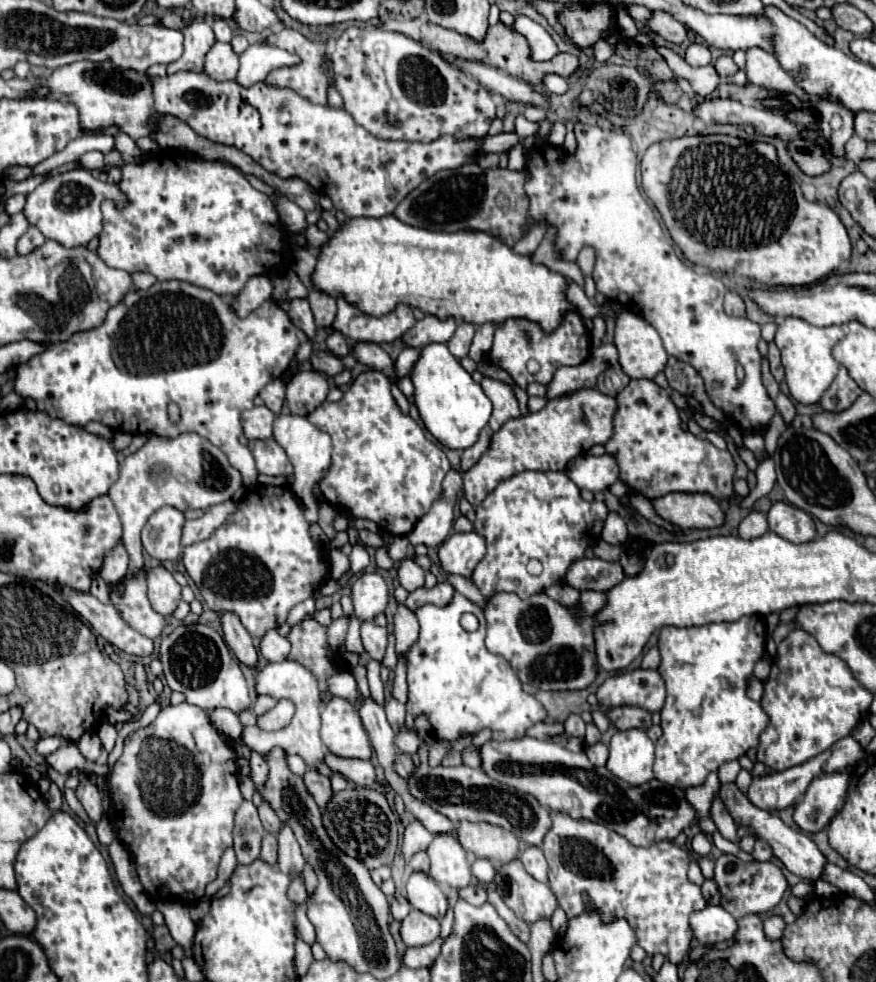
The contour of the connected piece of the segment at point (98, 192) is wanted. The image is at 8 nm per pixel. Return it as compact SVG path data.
M68 171L50 177L38 185L26 199L24 215L30 225L38 227L46 239L54 239L64 247L86 247L102 231L102 201L114 201L118 207L126 207L128 199L118 185L96 179L88 171Z

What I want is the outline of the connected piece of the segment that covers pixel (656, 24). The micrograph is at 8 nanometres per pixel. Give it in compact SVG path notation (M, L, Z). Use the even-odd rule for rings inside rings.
M654 11L654 17L648 21L648 27L654 33L662 35L666 41L676 45L684 43L686 39L686 27L680 21L676 21L670 13L664 13L664 11Z

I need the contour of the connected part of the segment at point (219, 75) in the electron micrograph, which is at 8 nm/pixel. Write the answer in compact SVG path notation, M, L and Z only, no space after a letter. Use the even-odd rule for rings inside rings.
M214 43L214 47L206 55L204 71L216 81L226 81L226 79L236 77L238 67L240 67L238 53L232 49L232 45L230 43Z

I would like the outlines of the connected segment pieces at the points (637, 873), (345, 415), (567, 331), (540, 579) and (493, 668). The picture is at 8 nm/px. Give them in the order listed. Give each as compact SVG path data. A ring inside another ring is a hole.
M552 813L552 827L544 837L542 851L550 867L550 889L554 891L558 905L570 919L582 915L584 911L598 911L604 923L626 919L636 933L636 943L646 951L648 957L662 953L666 961L674 965L682 963L694 939L690 915L706 907L702 889L686 879L690 863L686 849L680 849L672 841L660 841L650 847L634 847L624 837L612 833L604 825L596 825L592 821L576 821L572 817L564 817L564 813Z
M364 371L356 377L356 381L350 385L340 401L320 403L312 413L308 413L308 419L318 429L328 433L334 443L330 471L320 481L320 491L324 499L342 513L374 521L388 535L408 535L414 529L416 521L440 497L442 479L450 471L450 463L444 451L436 443L426 439L420 425L410 415L404 415L400 411L390 393L390 385L390 379L382 371Z
M568 315L568 319L550 335L546 335L540 327L530 325L530 321L524 319L508 319L502 325L496 325L494 331L494 345L488 353L488 361L494 361L504 371L512 375L512 379L526 389L530 383L542 383L548 385L552 381L552 375L562 365L580 365L590 357L590 335L588 329L578 315ZM528 361L538 361L540 369L536 373L528 371Z
M522 471L502 479L474 511L474 531L486 539L488 551L470 579L486 599L504 591L528 599L556 583L564 583L572 563L584 559L592 537L600 537L608 515L604 503L584 501L580 489L564 471ZM530 559L542 563L542 575L534 577L526 571Z
M454 593L446 607L422 605L416 609L420 623L418 643L410 649L408 661L408 703L406 711L414 717L424 715L430 721L438 741L456 741L462 735L474 735L482 729L492 731L492 739L520 739L534 723L546 721L542 703L524 693L522 683L510 663L486 649L486 621L482 607ZM464 613L474 613L480 621L476 631L466 631L460 625Z

